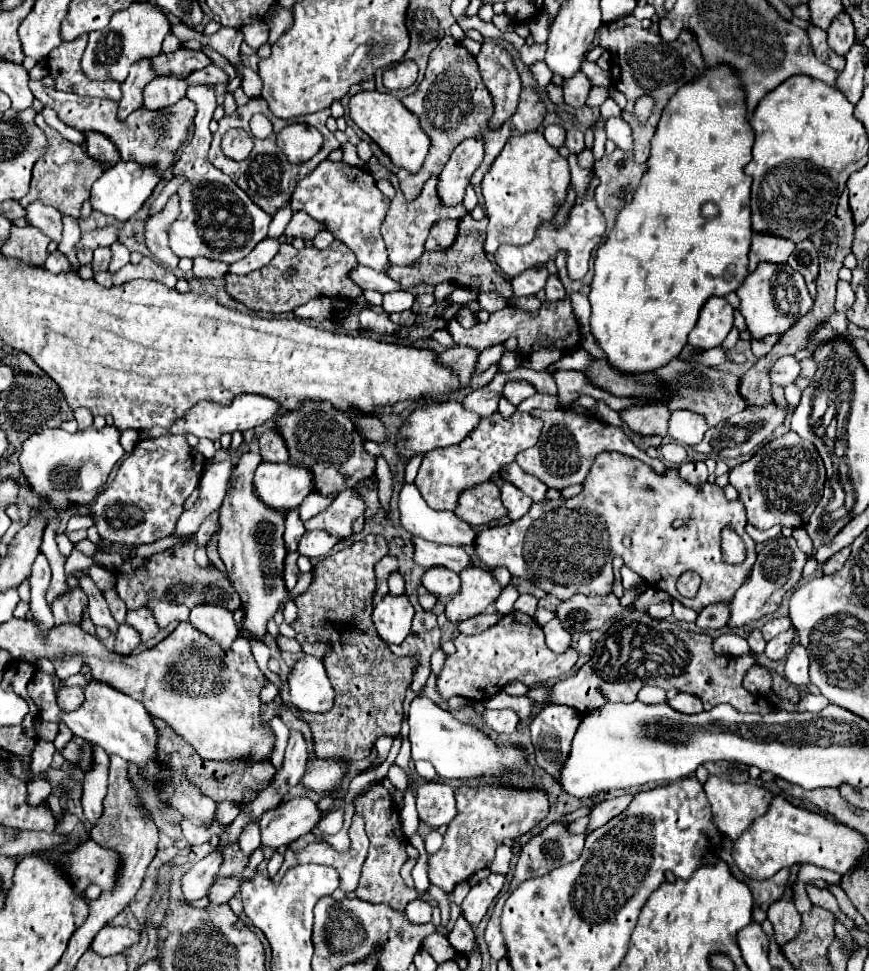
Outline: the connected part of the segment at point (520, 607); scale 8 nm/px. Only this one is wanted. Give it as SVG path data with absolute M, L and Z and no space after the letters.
M521 593L521 595L519 595L519 599L515 601L513 609L533 617L533 615L535 615L535 609L537 609L537 599L535 599L533 595L529 595L529 593Z

